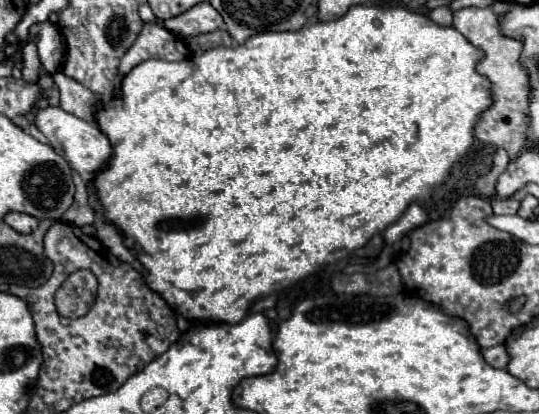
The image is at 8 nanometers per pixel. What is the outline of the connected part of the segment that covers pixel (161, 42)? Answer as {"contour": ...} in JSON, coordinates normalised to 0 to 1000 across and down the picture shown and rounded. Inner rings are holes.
{"contour":[[[265,58],[262,77],[254,82],[254,97],[224,140],[224,159],[221,159],[224,184],[232,184],[247,159],[254,159],[258,150],[276,145],[276,140],[343,145],[343,140],[351,140],[351,116],[336,92],[328,92],[306,63]]]}

